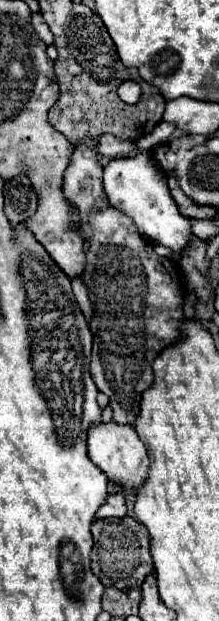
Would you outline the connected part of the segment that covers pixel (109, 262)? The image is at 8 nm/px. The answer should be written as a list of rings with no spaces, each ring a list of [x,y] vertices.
[[[84,139],[76,145],[72,161],[64,175],[64,197],[78,207],[80,227],[86,237],[86,271],[82,275],[82,281],[88,289],[94,309],[94,317],[90,323],[90,331],[94,335],[90,373],[98,391],[106,393],[110,399],[110,407],[114,411],[112,421],[120,425],[134,425],[140,411],[142,393],[154,383],[152,361],[158,357],[160,351],[164,351],[164,347],[178,343],[182,337],[180,325],[184,321],[184,295],[178,263],[158,257],[152,249],[152,243],[138,233],[134,221],[118,209],[112,209],[112,205],[108,203],[102,187],[104,167],[100,163],[96,143],[98,139]]]

